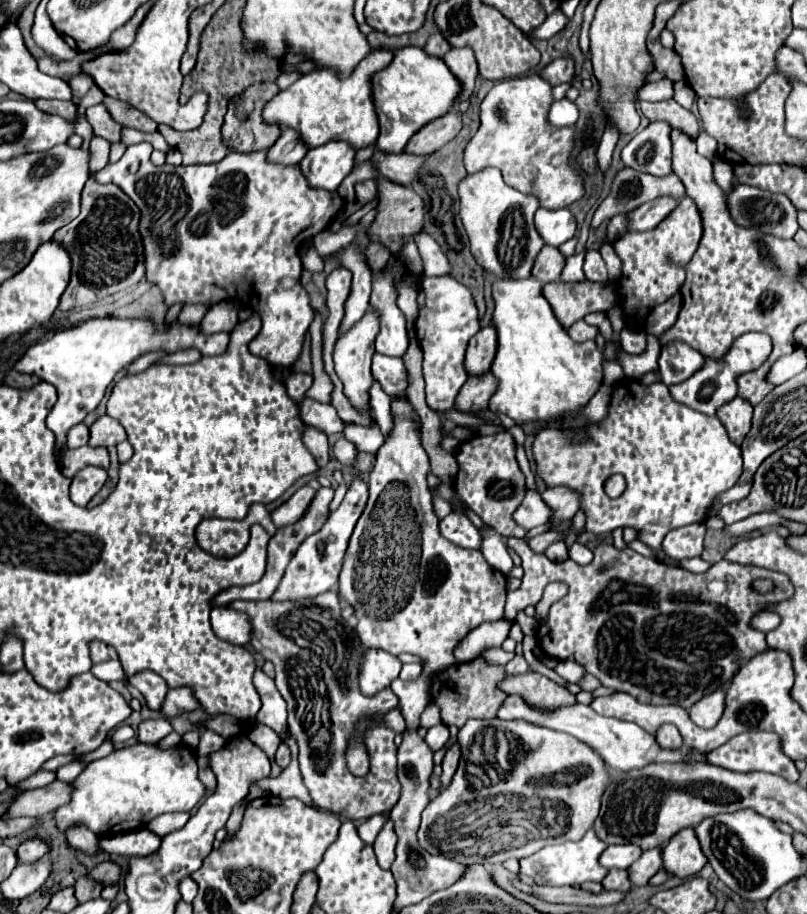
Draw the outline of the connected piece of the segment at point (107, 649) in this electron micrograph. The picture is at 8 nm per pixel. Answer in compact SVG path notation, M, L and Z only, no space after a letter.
M92 640L90 642L90 658L94 664L98 664L98 662L106 662L106 660L116 660L118 654L112 646L108 646L100 640Z

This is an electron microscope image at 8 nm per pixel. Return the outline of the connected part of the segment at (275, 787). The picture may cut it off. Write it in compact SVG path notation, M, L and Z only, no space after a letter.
M294 738L285 740L284 743L290 748L292 760L288 768L282 770L282 774L278 778L266 778L257 781L257 786L262 786L264 790L270 790L274 796L280 798L300 798L304 800L308 806L314 806L314 800L308 792L308 788L302 782L302 774L298 770L298 745L294 742Z

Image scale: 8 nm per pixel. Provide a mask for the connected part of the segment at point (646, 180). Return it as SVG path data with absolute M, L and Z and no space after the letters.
M632 168L620 170L612 182L608 198L600 204L592 218L592 230L596 230L604 220L610 220L616 214L632 212L658 196L674 196L676 200L684 198L684 184L674 172L664 178L654 178Z

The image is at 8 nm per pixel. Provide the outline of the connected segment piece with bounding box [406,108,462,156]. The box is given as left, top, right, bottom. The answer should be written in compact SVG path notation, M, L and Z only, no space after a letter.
M452 108L444 118L436 118L436 122L430 122L416 134L416 138L410 138L406 152L408 154L432 154L438 148L442 148L446 142L450 142L462 128L462 118L458 108Z

